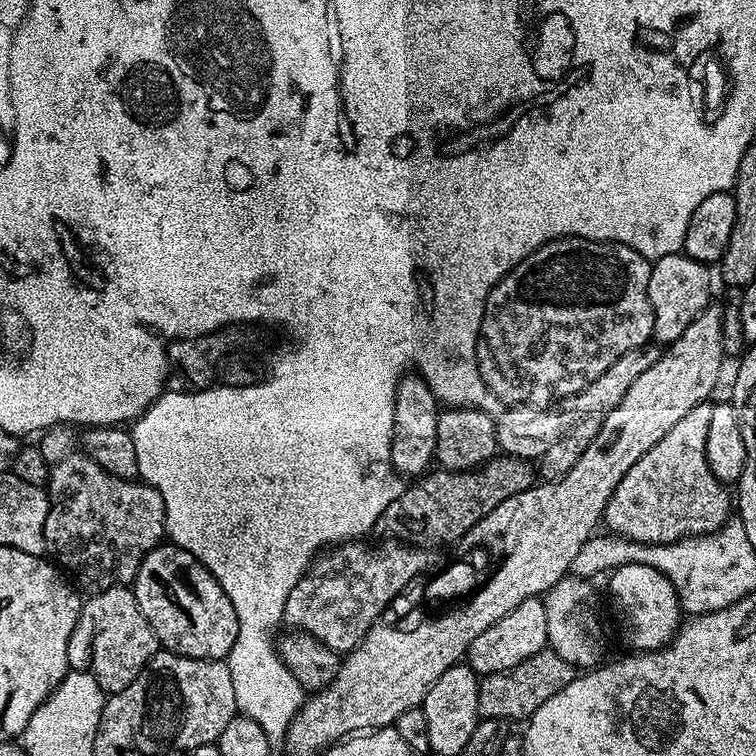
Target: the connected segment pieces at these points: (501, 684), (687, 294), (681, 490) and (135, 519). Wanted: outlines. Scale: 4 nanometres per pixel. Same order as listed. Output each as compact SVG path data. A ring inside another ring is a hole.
M545 650L538 654L530 654L526 662L518 662L518 666L510 666L510 670L498 670L498 674L480 677L480 689L478 690L478 710L481 717L489 720L527 721L528 717L562 690L578 675L566 658L558 658L558 654L551 650Z
M675 252L669 256L658 258L652 264L650 270L650 286L648 297L654 314L654 326L652 327L652 340L661 346L673 344L686 326L694 322L708 307L712 296L712 276L709 265L700 264L694 258Z
M712 404L694 406L684 415L666 438L658 442L618 482L602 520L613 537L639 544L669 544L687 536L705 536L728 523L734 512L729 489L721 484L706 462L706 434L710 430Z
M56 424L39 437L40 453L48 463L48 513L44 533L48 543L47 551L56 555L55 563L70 574L71 579L85 593L95 594L128 586L135 581L138 566L142 566L146 554L150 554L150 550L154 550L165 539L164 503L162 494L158 494L158 490L154 490L149 484L139 479L123 480L98 466L98 462L84 453L76 432L75 427Z

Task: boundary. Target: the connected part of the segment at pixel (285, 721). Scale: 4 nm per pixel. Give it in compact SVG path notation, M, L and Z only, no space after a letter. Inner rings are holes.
M244 640L244 652L236 648L236 656L226 657L226 663L233 679L237 709L262 727L269 744L281 745L290 722L304 704L306 693L301 683L290 674L289 668L281 662L275 641L272 640L268 648L260 648L260 644L256 644L256 648L248 652L248 640Z

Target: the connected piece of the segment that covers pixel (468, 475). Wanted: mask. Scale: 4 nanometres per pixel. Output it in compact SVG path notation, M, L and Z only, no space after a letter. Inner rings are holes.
M507 454L497 455L488 461L487 464L477 468L475 471L467 472L447 472L443 470L432 470L419 477L404 493L397 495L386 506L382 517L382 528L389 532L389 537L395 538L400 542L407 542L413 546L433 546L432 544L448 544L458 542L472 531L472 527L494 506L506 502L506 498L514 498L514 494L524 492L534 484L534 468L531 463L525 462L515 456Z

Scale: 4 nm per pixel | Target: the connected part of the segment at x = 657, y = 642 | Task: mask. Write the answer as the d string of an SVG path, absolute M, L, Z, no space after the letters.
M627 564L612 569L607 580L612 604L616 607L617 614L624 616L620 620L620 628L624 631L625 642L632 647L629 649L655 652L672 643L672 638L682 623L682 609L674 586L668 581L666 574L654 570L654 566Z

